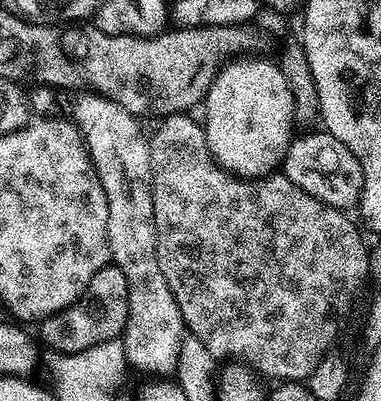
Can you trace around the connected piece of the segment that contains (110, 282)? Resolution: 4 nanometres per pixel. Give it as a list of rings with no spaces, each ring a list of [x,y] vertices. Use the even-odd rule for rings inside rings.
[[[113,264],[100,268],[92,280],[88,280],[88,288],[73,302],[68,308],[56,312],[52,316],[43,318],[40,323],[42,329],[42,338],[45,344],[51,350],[58,350],[61,354],[71,354],[72,352],[84,352],[84,348],[92,348],[96,344],[104,344],[113,338],[121,339],[123,330],[126,329],[126,322],[130,318],[130,309],[128,308],[128,280],[124,272],[118,266]]]

